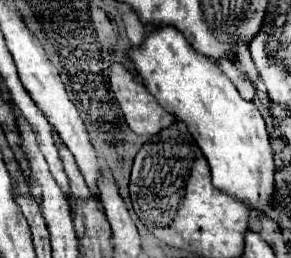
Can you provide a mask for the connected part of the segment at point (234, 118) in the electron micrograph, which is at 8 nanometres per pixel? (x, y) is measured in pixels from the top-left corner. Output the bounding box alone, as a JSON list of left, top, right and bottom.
[131,27,275,213]

